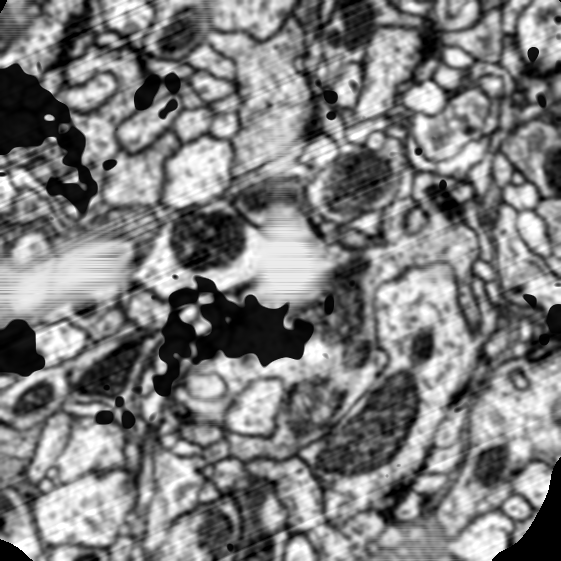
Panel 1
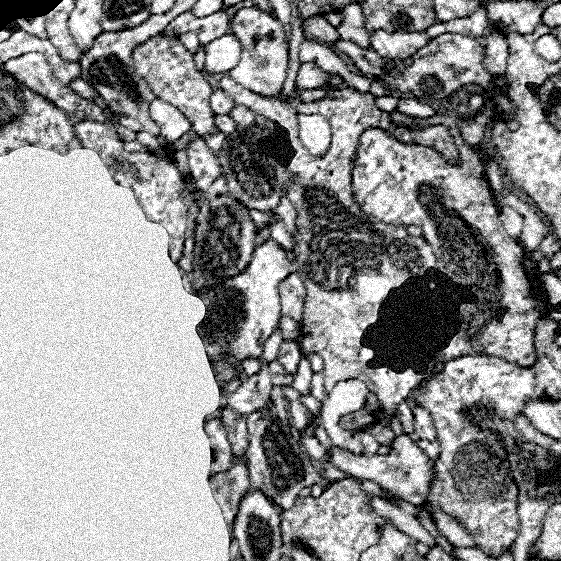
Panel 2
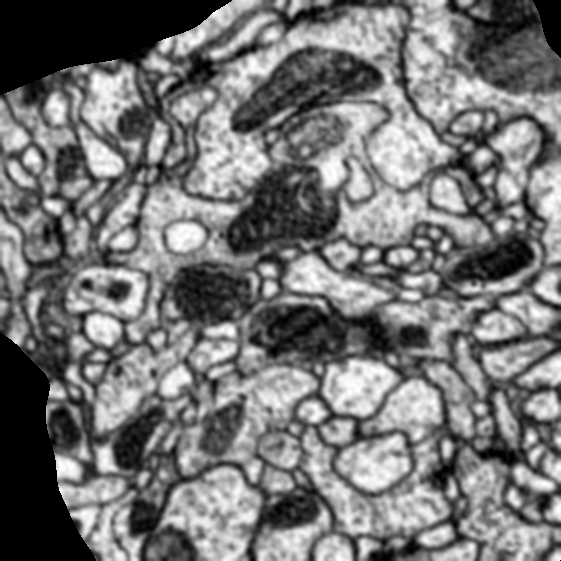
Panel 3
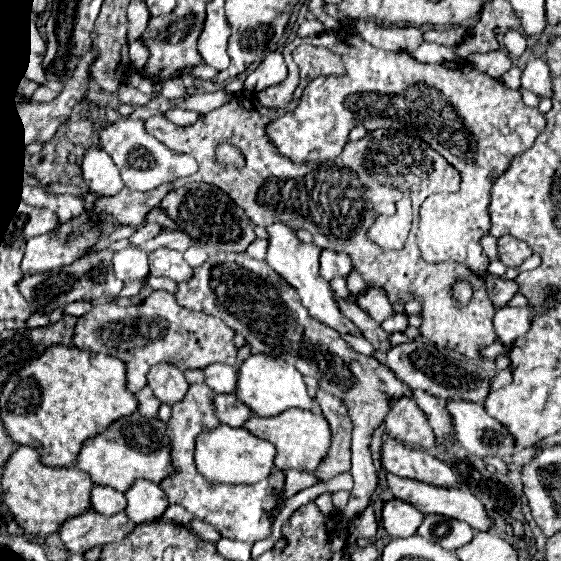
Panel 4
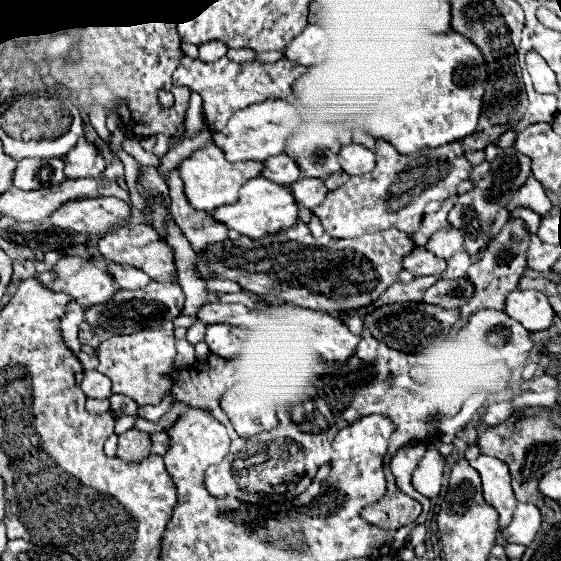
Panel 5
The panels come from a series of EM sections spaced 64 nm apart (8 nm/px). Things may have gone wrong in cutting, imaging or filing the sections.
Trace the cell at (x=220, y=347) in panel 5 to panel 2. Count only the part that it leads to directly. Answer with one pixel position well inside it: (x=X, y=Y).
(x=289, y=356)

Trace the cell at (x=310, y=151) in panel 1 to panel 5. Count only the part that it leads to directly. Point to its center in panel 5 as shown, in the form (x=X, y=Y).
(x=420, y=263)

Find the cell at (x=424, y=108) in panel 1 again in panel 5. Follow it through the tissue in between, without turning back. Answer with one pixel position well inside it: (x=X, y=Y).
(x=533, y=310)

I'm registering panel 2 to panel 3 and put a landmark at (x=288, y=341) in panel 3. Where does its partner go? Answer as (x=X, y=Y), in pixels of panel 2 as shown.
(x=208, y=235)

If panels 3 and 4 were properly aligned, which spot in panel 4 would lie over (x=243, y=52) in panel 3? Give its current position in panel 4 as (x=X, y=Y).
(x=388, y=52)

